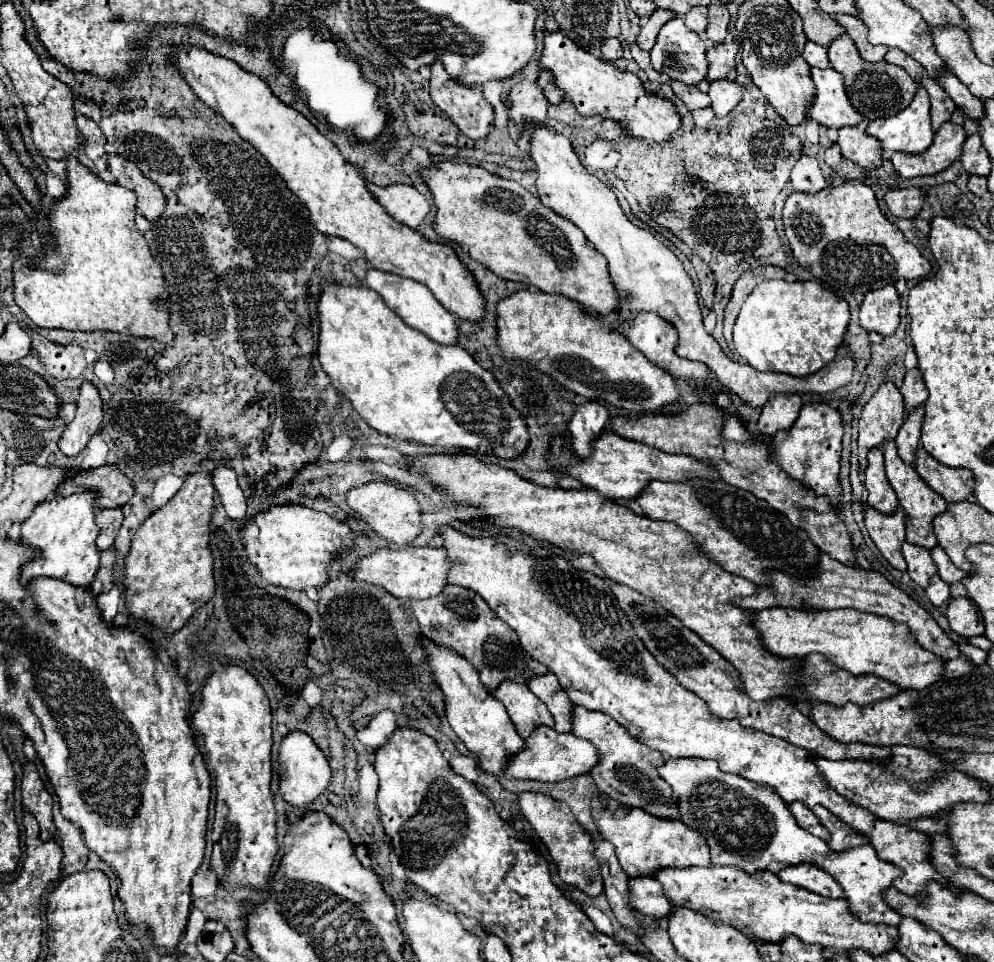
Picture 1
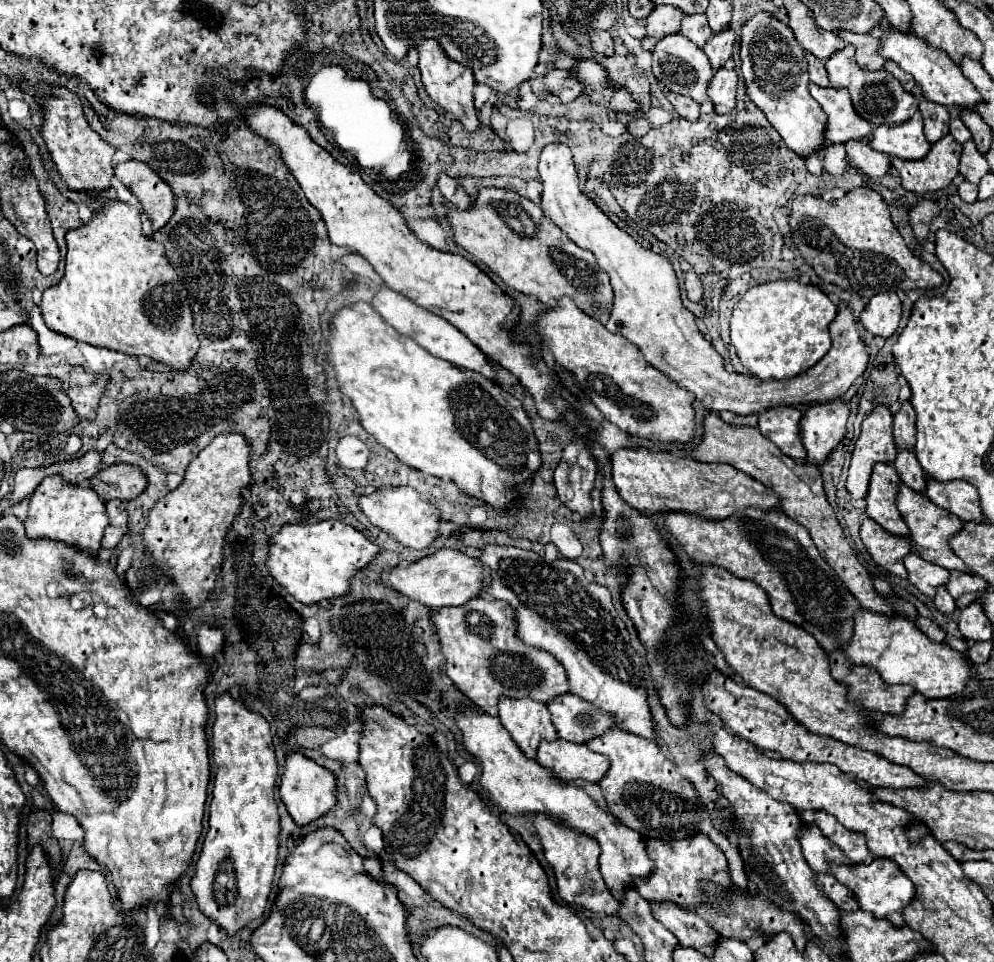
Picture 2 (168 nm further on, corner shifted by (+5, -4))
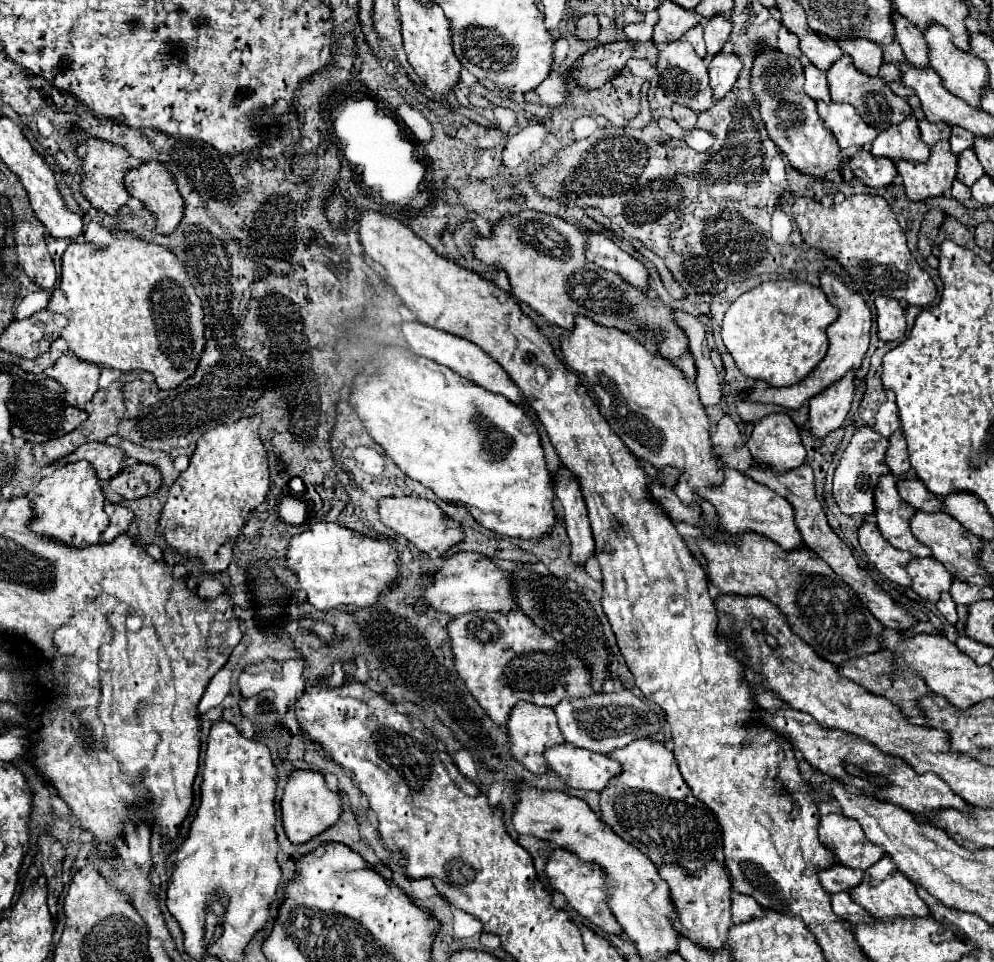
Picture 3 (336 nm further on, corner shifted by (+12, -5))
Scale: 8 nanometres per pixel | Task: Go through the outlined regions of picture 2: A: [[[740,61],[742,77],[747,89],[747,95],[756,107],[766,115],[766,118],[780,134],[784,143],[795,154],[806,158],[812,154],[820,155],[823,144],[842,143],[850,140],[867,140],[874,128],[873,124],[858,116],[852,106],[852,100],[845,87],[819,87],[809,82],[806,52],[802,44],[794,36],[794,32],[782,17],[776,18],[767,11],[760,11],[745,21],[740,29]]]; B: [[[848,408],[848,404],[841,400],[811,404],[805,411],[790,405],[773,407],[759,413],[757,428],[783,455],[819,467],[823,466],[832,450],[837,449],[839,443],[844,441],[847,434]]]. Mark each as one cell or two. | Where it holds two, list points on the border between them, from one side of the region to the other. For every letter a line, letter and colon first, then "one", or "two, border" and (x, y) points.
A: two, border (809, 82), (807, 85), (808, 92), (825, 115), (823, 134), (825, 143)
B: two, border (803, 411), (798, 421), (798, 433), (806, 453), (804, 460)

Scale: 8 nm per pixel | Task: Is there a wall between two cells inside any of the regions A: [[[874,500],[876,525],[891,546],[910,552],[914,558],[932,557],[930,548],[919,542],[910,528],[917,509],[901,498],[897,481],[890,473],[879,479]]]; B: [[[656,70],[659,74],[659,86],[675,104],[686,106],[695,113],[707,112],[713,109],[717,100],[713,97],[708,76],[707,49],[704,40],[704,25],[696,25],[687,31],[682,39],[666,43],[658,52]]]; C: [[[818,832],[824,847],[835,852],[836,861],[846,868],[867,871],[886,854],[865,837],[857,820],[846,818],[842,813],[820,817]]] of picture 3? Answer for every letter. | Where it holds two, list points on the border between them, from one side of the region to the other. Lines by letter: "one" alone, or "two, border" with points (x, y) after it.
A: one
B: two, border (682, 39), (686, 40), (694, 51), (706, 60)
C: one

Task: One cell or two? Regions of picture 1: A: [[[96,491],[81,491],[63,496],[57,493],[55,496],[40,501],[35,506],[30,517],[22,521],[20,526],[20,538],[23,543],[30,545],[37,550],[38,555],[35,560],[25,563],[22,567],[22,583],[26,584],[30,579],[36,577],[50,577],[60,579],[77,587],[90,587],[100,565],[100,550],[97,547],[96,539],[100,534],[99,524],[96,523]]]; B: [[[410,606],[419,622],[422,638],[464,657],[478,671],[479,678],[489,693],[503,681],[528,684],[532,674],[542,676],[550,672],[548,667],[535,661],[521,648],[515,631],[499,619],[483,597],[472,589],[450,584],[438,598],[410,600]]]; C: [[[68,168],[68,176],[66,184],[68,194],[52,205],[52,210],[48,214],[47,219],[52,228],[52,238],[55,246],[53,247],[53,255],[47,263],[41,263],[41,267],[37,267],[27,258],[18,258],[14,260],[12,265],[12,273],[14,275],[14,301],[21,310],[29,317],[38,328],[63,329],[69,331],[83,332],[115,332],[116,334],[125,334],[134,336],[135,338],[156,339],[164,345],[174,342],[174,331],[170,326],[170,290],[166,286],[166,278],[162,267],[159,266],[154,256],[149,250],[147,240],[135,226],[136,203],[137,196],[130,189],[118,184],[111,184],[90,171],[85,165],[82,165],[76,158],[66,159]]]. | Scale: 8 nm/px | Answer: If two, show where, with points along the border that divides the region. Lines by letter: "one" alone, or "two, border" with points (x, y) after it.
A: one
B: one
C: one

